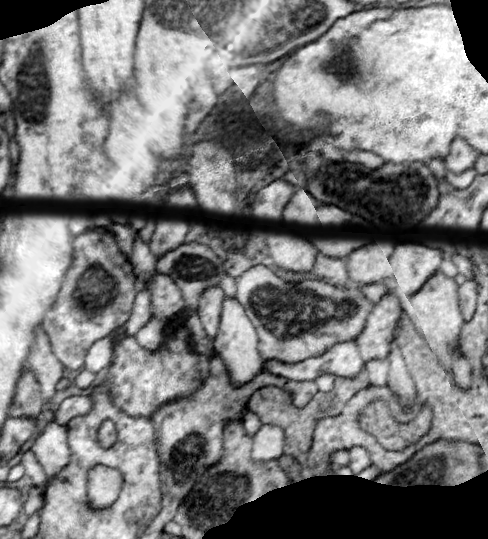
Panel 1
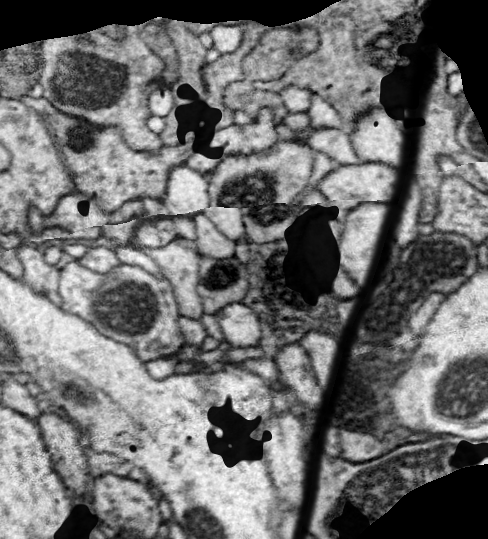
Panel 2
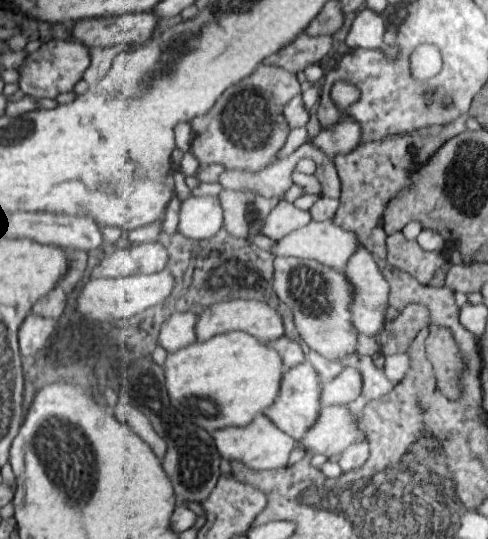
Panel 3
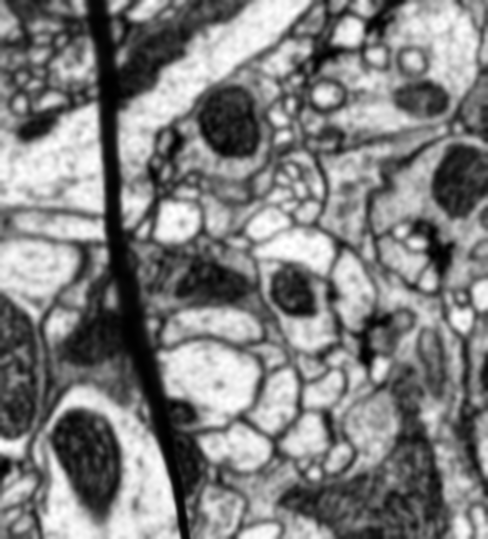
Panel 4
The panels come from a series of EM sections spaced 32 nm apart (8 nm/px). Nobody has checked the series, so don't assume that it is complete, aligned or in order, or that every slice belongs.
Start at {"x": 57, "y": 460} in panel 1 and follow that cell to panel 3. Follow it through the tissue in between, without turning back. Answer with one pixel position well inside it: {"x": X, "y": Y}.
{"x": 366, "y": 32}

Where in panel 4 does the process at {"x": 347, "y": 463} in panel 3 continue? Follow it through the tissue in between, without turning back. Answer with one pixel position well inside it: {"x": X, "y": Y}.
{"x": 342, "y": 456}

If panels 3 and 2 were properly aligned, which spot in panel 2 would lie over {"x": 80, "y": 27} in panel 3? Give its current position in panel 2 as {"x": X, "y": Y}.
{"x": 75, "y": 491}

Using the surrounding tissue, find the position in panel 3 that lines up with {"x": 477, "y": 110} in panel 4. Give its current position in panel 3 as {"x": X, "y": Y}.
{"x": 487, "y": 108}

